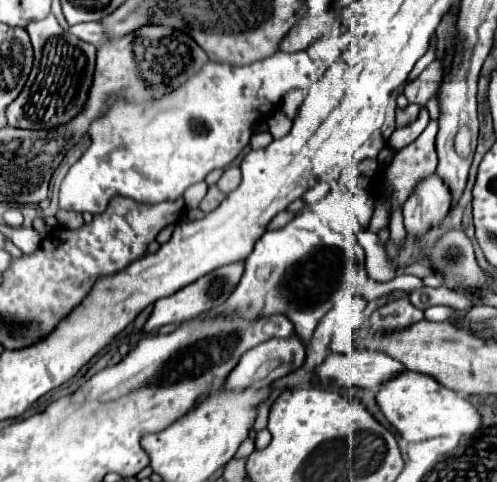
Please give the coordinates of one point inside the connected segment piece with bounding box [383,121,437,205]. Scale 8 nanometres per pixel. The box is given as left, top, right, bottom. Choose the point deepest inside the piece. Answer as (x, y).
(419, 159)

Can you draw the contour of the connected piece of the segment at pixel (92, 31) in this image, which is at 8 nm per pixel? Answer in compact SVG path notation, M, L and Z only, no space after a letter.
M79 23L79 25L69 27L67 31L73 33L75 37L79 37L81 41L87 41L87 43L93 43L93 45L99 45L103 41L101 23Z

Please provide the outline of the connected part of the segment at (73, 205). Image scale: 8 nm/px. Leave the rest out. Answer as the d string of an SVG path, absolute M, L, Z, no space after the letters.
M315 41L305 51L277 51L265 61L243 67L209 61L201 73L197 73L197 77L191 77L185 81L185 85L181 85L181 89L175 89L159 101L145 105L133 105L121 99L115 101L99 121L93 121L89 129L91 147L65 175L59 189L59 209L99 215L107 209L111 197L115 195L129 197L137 203L161 203L179 199L187 187L203 181L209 171L227 167L241 153L253 135L251 125L259 119L259 109L275 109L289 89L307 89L313 81L317 81L317 77L321 77L325 69L327 63L323 47L319 41Z

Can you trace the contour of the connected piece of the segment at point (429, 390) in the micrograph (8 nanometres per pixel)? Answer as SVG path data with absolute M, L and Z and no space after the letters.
M405 369L397 377L385 381L379 387L375 401L379 411L385 415L385 419L409 443L425 441L441 435L469 435L477 431L477 425L481 425L481 417L469 401L465 401L459 393L439 385L433 377L417 371Z

